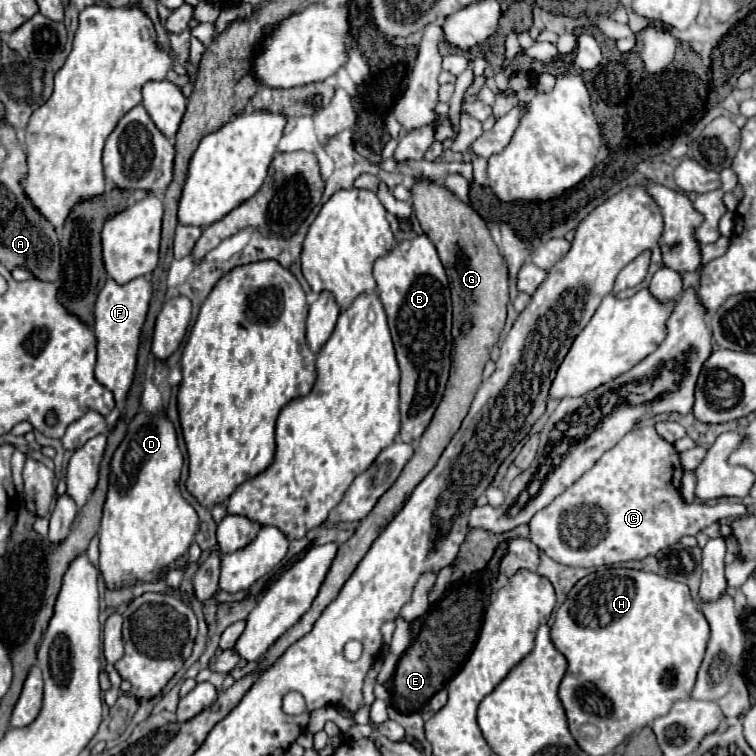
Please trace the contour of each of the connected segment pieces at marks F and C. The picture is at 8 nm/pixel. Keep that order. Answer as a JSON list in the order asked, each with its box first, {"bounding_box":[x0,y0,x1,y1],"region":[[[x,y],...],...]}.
[{"bounding_box":[93,277,151,428],"region":[[[137,277],[125,285],[117,285],[113,279],[107,279],[95,301],[93,326],[97,341],[95,378],[113,393],[117,401],[117,407],[105,417],[109,428],[114,427],[120,419],[125,395],[133,383],[139,337],[149,311],[149,301],[151,301],[151,283],[145,277]]]},{"bounding_box":[529,427,747,567],"region":[[[655,427],[629,431],[581,479],[533,515],[529,537],[545,555],[561,565],[605,567],[645,559],[679,543],[683,535],[697,535],[713,521],[745,515],[747,507],[743,503],[687,505],[679,493],[681,475],[683,469],[675,447],[661,439]]]}]

